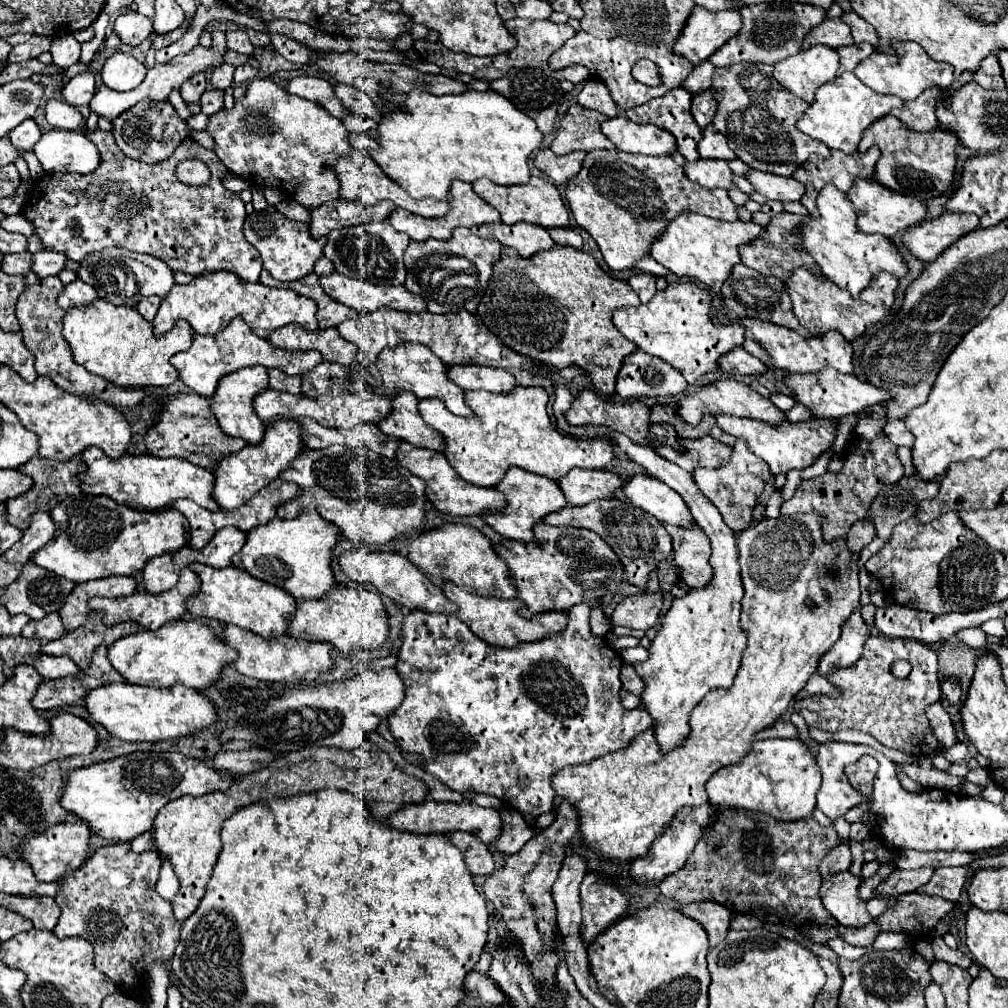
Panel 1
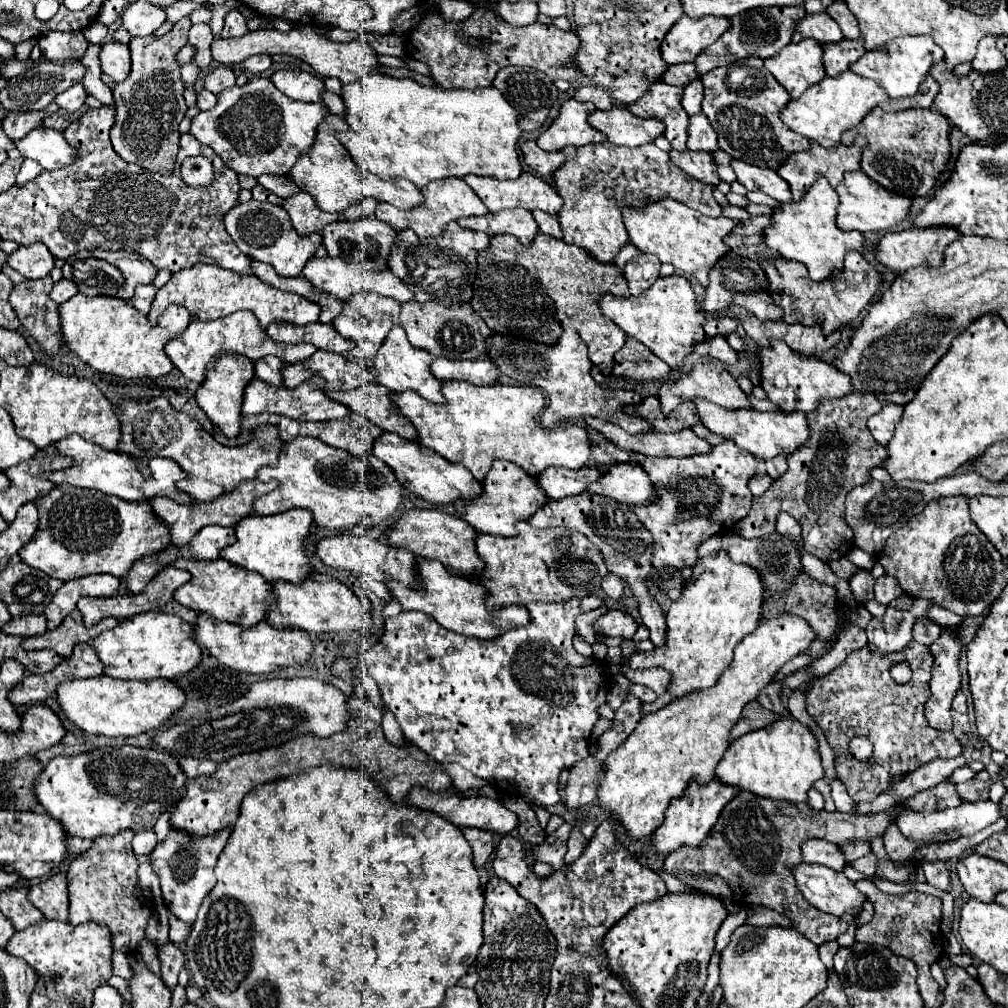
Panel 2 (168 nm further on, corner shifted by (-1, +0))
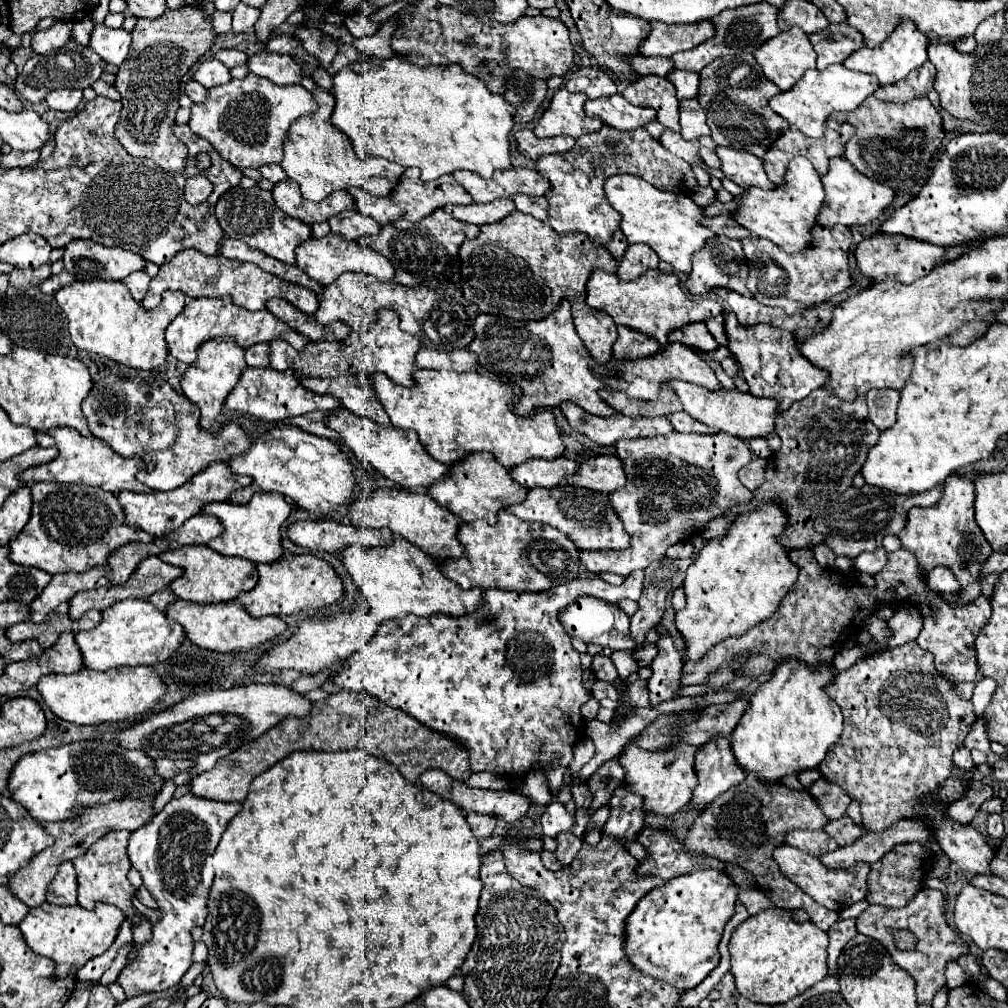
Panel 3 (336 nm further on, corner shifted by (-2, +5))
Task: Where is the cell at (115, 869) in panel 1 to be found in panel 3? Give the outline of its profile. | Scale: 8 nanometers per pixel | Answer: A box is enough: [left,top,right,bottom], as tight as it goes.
[73,831,143,925]

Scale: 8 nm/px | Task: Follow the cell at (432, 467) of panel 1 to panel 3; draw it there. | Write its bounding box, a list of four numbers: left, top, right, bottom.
[325,407,449,489]

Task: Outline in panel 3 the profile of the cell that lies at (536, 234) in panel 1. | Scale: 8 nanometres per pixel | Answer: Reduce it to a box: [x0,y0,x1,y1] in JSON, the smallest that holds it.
[443,199,515,225]

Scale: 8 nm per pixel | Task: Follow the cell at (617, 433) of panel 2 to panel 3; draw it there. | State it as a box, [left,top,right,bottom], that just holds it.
[559,401,673,445]

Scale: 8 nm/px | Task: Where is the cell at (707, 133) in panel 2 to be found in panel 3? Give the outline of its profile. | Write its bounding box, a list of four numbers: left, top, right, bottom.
[679,97,711,141]

